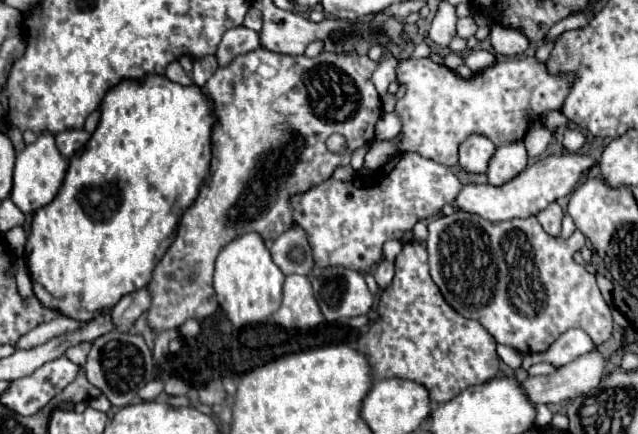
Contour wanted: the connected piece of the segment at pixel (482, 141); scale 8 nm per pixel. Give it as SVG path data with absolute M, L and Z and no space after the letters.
M471 134L459 144L459 166L467 172L485 172L493 152L495 144L489 138L481 134Z

